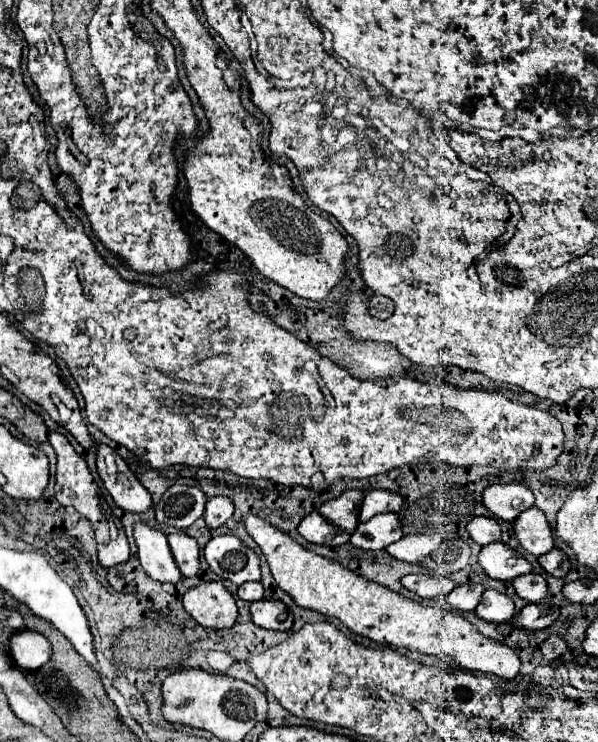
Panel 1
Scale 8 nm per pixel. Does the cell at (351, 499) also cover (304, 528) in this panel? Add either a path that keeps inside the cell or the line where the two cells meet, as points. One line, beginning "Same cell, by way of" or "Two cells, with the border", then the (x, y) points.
Two cells, with the border (318, 511), (319, 514), (322, 514), (329, 522), (332, 522), (332, 525), (335, 525), (336, 529), (344, 531), (344, 533), (350, 533)

